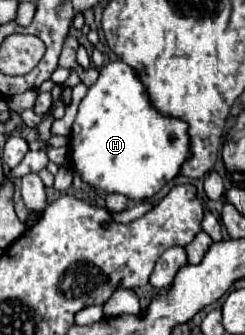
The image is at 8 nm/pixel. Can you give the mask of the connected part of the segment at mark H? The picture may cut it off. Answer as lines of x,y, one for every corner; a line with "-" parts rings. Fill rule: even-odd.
115,60
101,68
97,82
81,100
69,150
73,168
91,186
147,200
179,176
183,162
191,158
191,138
187,122
161,114
151,104
149,92
133,68
123,60
-
169,136
175,136
177,142
165,142

